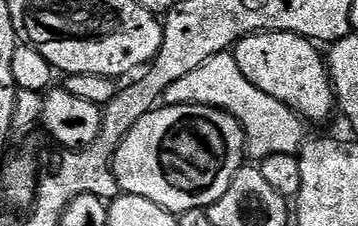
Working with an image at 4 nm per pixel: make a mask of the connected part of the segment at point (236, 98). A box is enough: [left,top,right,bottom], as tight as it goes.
[162,52,306,159]

